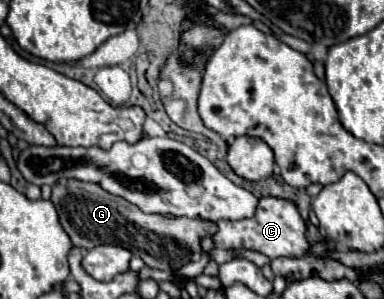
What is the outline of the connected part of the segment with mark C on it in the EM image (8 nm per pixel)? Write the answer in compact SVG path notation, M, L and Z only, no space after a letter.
M263 196L259 198L257 212L253 218L245 220L217 220L217 232L211 236L215 248L223 250L255 250L261 252L271 260L279 257L300 258L307 252L309 242L305 238L307 224L303 222L299 208L295 202L275 196Z

